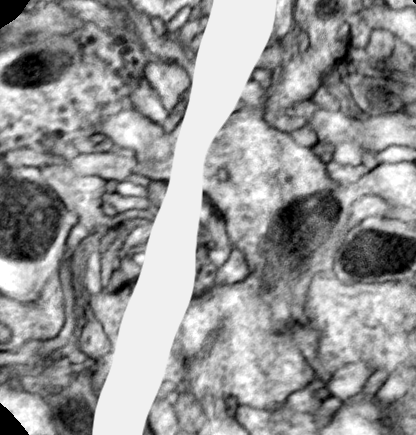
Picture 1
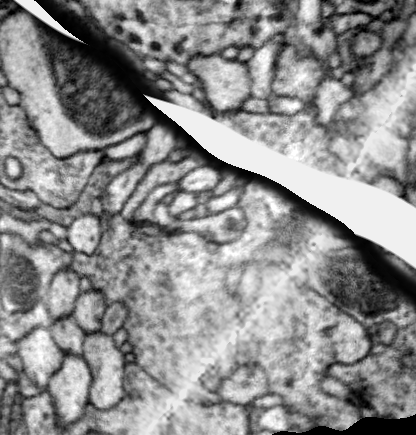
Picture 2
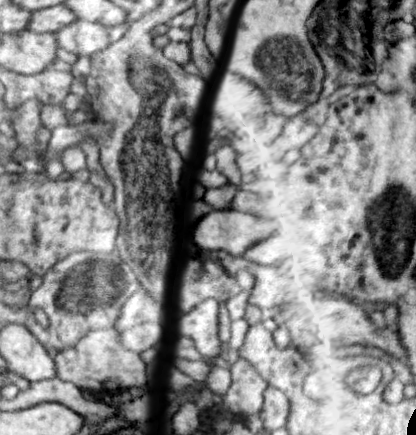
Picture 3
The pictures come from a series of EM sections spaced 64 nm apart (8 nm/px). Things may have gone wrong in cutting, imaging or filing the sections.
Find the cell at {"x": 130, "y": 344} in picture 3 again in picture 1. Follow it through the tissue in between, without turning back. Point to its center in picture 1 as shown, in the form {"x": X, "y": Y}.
{"x": 346, "y": 173}

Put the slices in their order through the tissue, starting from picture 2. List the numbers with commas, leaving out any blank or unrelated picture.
2, 1, 3

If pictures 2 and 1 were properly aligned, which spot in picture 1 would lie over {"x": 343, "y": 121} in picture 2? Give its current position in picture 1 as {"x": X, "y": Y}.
{"x": 276, "y": 106}

